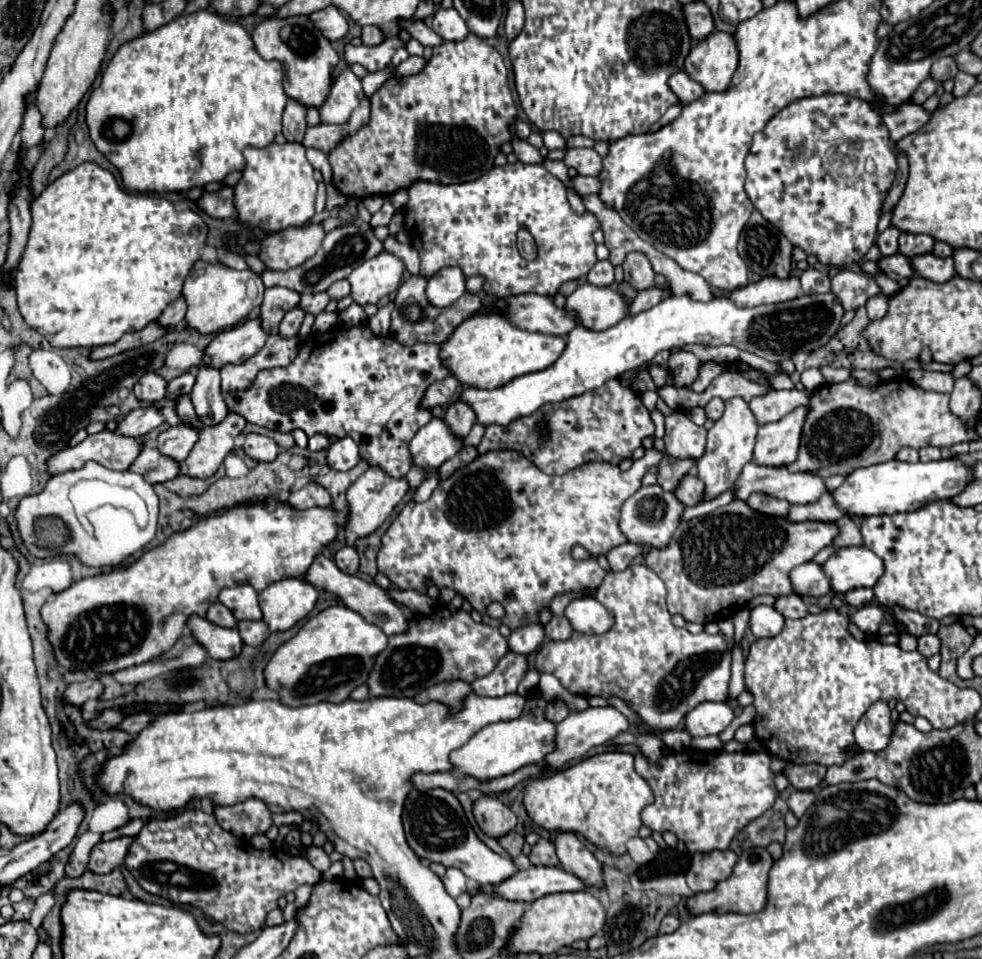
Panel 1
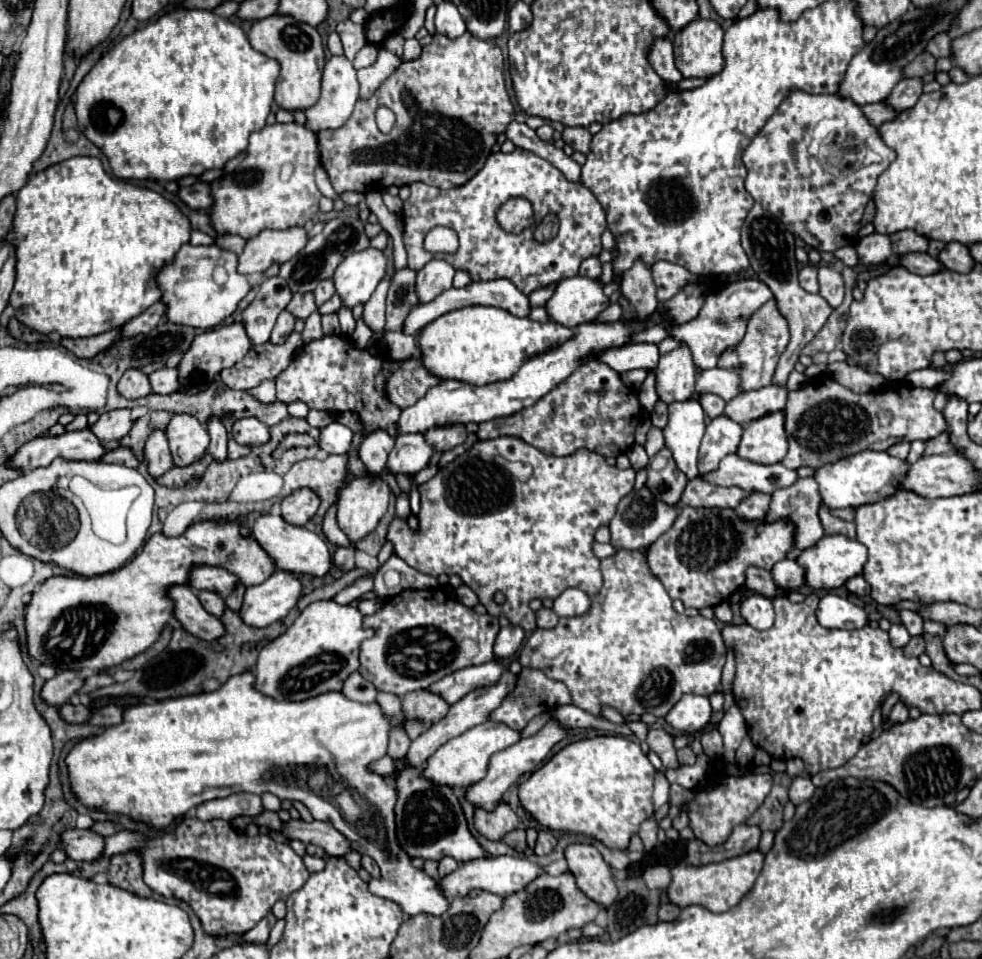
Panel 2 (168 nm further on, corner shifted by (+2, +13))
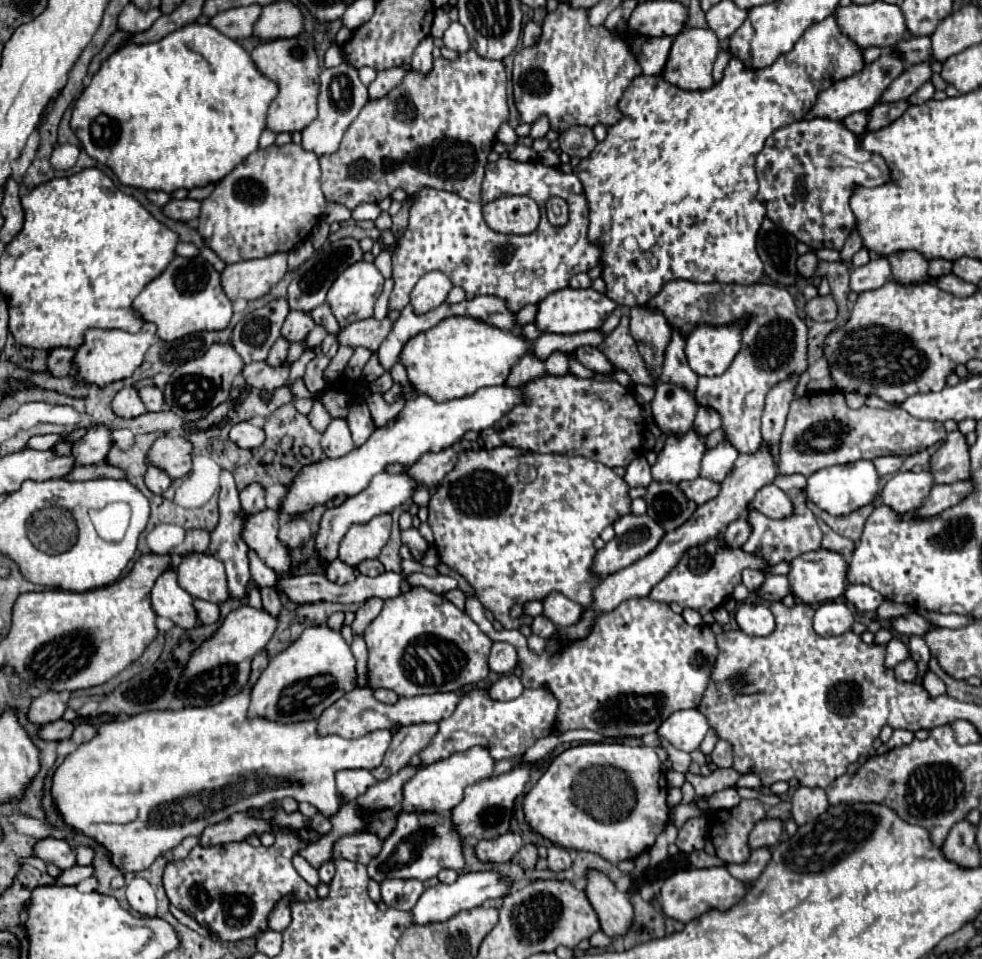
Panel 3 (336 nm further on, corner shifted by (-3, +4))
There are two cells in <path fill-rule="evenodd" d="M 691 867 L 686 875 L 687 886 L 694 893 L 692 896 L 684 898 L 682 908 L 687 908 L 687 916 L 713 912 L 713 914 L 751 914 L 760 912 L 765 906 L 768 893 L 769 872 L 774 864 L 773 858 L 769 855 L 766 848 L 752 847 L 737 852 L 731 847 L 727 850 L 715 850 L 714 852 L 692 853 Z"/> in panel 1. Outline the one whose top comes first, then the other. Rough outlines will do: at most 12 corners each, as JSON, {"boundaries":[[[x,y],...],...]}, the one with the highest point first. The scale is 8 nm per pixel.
{"boundaries":[[[735,848],[692,853],[686,875],[694,893],[729,878],[740,855]],[[739,852],[729,878],[684,898],[687,916],[751,914],[765,906],[774,864]]]}

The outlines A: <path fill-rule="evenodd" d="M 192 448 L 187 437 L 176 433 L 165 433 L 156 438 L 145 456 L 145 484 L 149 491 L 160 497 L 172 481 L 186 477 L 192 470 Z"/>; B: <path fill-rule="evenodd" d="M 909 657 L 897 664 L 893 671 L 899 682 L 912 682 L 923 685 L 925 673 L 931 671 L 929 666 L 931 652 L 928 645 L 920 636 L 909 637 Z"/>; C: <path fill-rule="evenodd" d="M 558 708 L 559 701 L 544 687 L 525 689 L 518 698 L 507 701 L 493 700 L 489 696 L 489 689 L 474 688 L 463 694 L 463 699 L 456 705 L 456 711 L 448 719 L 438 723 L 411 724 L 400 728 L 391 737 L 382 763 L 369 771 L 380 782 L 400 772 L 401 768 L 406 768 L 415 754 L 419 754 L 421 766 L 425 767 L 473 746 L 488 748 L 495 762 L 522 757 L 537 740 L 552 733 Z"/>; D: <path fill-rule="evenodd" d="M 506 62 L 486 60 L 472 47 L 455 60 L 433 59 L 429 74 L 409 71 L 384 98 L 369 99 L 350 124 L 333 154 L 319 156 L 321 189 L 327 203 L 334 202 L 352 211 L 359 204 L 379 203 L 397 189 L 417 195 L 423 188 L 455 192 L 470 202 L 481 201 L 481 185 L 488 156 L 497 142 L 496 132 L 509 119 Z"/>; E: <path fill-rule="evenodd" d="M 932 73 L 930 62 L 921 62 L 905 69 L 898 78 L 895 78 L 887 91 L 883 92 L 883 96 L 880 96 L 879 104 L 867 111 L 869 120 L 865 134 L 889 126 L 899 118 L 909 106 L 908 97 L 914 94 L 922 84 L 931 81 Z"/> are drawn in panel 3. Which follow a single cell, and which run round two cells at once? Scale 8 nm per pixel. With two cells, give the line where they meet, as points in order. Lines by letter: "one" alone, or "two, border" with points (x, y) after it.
A: two, border (147, 466), (155, 465), (159, 467), (172, 480)
B: two, border (909, 657), (918, 668), (914, 680)
C: two, border (437, 723), (437, 729), (429, 742), (418, 753)
D: one
E: two, border (906, 100), (899, 99), (897, 101), (879, 103)

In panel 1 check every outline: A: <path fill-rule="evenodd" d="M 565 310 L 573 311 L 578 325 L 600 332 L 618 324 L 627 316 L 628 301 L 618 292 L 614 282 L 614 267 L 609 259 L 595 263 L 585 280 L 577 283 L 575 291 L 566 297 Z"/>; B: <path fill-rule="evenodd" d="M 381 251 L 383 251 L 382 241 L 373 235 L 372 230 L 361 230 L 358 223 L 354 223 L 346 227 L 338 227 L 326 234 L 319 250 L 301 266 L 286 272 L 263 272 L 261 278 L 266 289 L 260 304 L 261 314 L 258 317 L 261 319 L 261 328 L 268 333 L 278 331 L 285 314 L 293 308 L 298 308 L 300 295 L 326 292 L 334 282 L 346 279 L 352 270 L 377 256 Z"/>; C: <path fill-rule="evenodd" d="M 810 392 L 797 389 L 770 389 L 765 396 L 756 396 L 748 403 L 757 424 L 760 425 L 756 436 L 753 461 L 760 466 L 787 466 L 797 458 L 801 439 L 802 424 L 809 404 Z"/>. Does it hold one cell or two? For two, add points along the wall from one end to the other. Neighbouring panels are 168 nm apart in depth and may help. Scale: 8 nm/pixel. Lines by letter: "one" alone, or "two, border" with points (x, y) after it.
A: two, border (584, 280), (592, 285), (614, 286)
B: two, border (266, 288), (280, 285), (293, 289), (300, 294)
C: two, border (805, 407), (797, 407), (781, 419), (760, 426)

